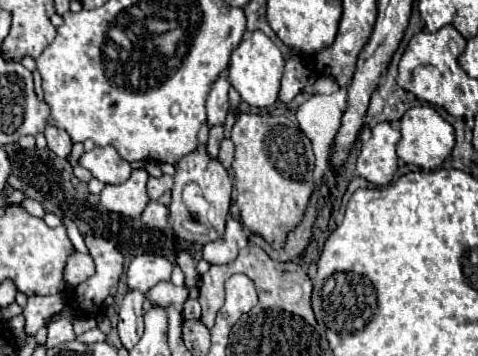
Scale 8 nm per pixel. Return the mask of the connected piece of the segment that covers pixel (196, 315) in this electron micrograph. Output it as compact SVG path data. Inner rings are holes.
M188 298L185 301L183 309L185 320L199 320L201 312L202 309L197 299Z

